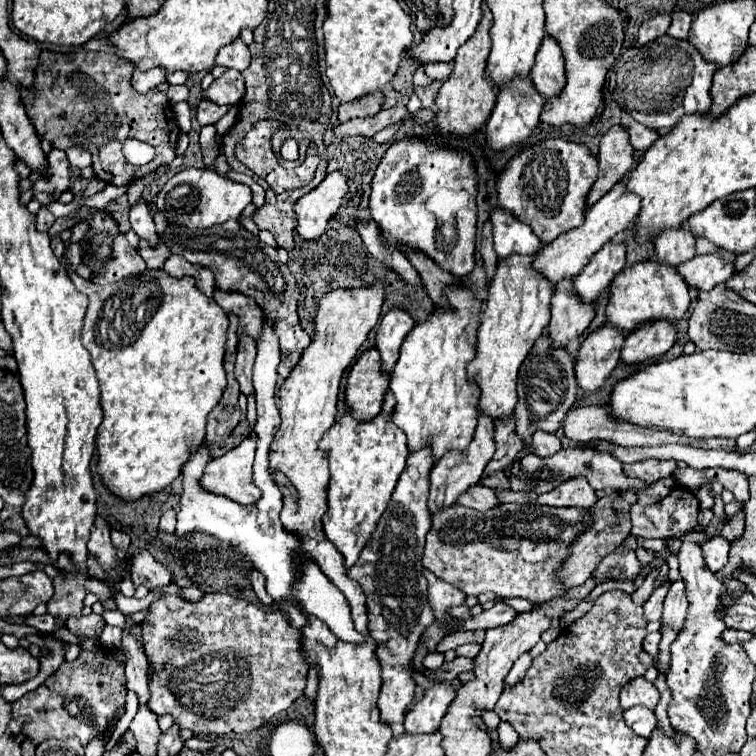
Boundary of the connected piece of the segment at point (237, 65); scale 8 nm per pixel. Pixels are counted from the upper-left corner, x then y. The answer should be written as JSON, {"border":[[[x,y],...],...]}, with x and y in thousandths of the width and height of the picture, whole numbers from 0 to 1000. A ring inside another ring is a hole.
{"border":[[[312,52],[307,60],[299,60],[296,65],[291,65],[286,75],[286,86],[323,94],[331,86],[331,65],[323,60],[320,52]]]}

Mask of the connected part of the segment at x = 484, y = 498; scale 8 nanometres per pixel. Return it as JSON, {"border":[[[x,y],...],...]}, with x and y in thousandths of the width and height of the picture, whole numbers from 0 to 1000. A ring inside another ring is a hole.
{"border":[[[627,642],[627,647],[619,647],[619,652],[614,652],[614,657],[608,657],[608,668],[624,671],[630,676],[646,676],[646,673],[659,671],[661,663],[659,663],[653,647],[640,644],[640,642],[638,644]]]}

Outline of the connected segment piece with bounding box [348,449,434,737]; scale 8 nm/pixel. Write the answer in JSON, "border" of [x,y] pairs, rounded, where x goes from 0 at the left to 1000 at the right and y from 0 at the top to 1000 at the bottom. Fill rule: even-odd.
{"border":[[[566,594],[542,599],[532,636],[524,639],[492,716],[479,726],[471,750],[460,753],[460,763],[474,769],[484,787],[487,835],[500,851],[497,866],[505,877],[505,914],[500,925],[503,954],[519,964],[521,975],[534,972],[534,948],[548,927],[550,903],[540,890],[542,872],[553,856],[556,837],[574,821],[566,800],[566,774],[558,761],[561,716],[571,689],[563,671],[569,620],[571,610],[566,610]]]}

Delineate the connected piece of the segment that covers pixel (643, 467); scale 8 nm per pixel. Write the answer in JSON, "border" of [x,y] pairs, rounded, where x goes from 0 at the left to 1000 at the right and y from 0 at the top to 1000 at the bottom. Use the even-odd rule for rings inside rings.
{"border":[[[854,607],[854,610],[825,615],[825,626],[831,631],[841,631],[841,634],[849,634],[854,639],[865,639],[865,636],[886,628],[892,620],[894,620],[894,610],[889,610],[889,607],[884,607],[884,610]]]}

